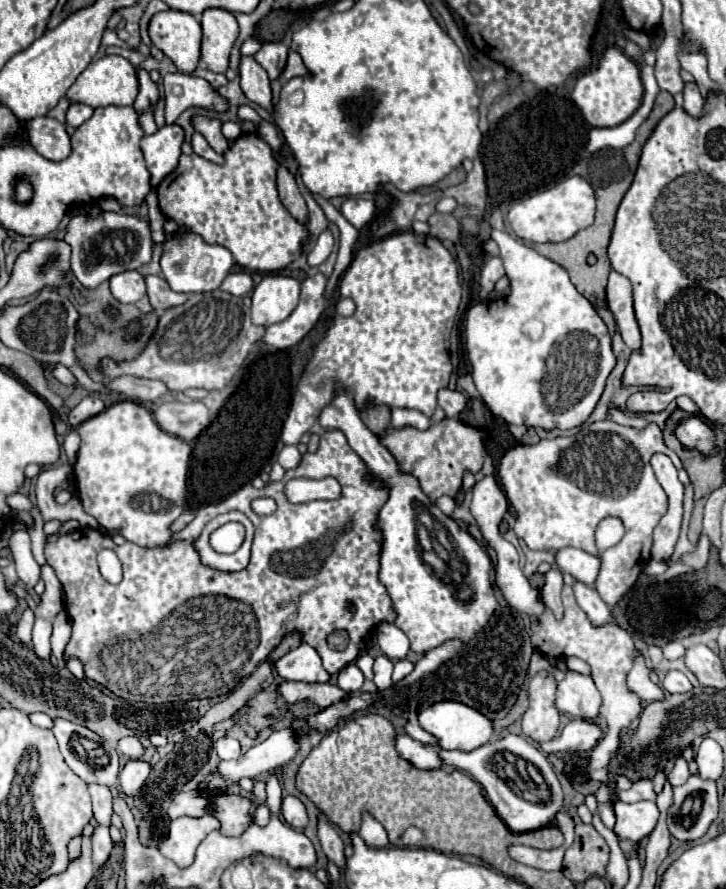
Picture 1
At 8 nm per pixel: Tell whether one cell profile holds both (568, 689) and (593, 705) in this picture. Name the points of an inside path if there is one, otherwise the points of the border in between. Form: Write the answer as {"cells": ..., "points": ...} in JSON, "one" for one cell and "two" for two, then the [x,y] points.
{"cells":"one","points":[[580,694]]}

